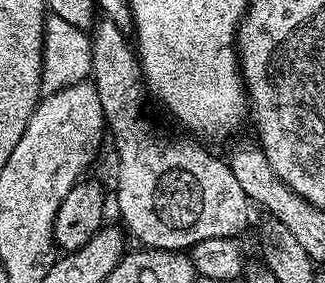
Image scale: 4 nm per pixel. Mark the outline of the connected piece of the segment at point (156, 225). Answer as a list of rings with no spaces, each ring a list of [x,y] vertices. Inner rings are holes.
[[[100,19],[93,24],[90,30],[90,38],[92,44],[92,72],[90,76],[91,84],[96,87],[96,94],[102,103],[102,111],[104,112],[104,120],[106,122],[107,132],[112,132],[112,137],[116,140],[116,161],[120,166],[116,169],[116,209],[120,212],[120,217],[123,228],[129,234],[132,233],[137,237],[141,246],[149,249],[175,249],[177,251],[191,250],[192,246],[196,245],[202,239],[222,239],[223,237],[230,237],[233,239],[239,238],[239,233],[243,231],[248,225],[248,208],[250,202],[246,191],[242,191],[242,186],[238,183],[238,179],[234,179],[234,171],[230,171],[227,160],[215,157],[212,153],[207,153],[202,149],[201,144],[195,143],[193,140],[188,141],[159,141],[158,138],[152,134],[152,125],[144,118],[144,97],[146,98],[146,85],[142,80],[140,72],[140,62],[134,52],[133,46],[124,39],[126,37],[125,30],[118,28],[118,26],[107,19]]]

